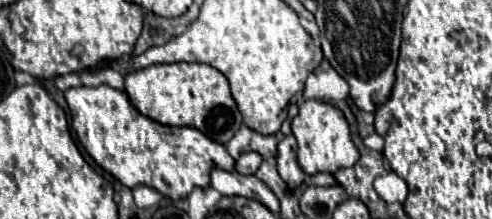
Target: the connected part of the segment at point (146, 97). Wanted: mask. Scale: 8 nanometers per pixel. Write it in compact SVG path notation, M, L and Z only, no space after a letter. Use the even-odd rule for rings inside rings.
M152 64L148 68L126 74L124 90L140 114L166 126L198 128L210 140L220 144L226 144L242 126L242 114L230 94L226 76L210 64Z

